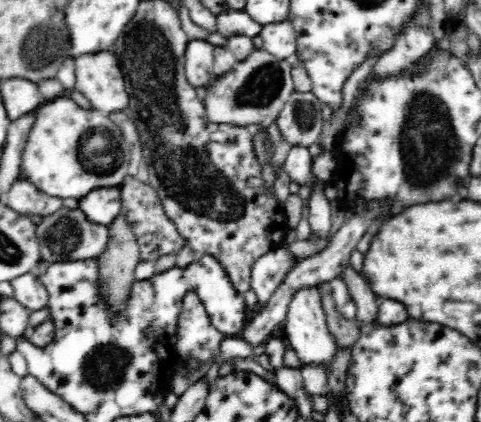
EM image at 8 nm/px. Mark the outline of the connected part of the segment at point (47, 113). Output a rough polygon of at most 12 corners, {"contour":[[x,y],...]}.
{"contour":[[64,97],[37,109],[20,177],[79,201],[123,185],[130,145]]}

